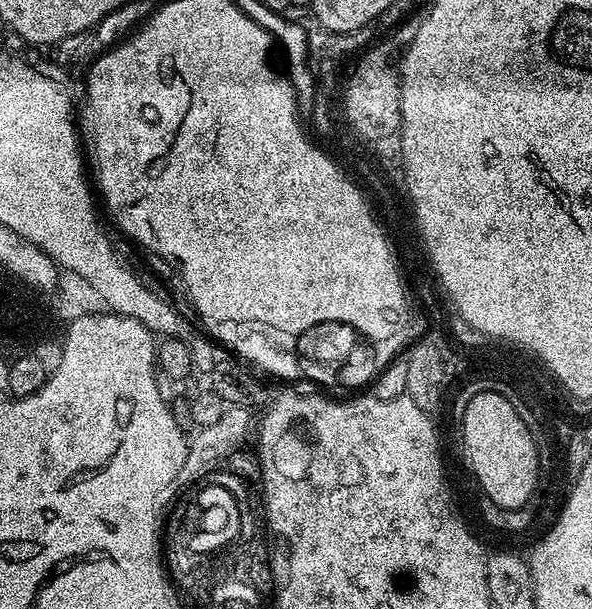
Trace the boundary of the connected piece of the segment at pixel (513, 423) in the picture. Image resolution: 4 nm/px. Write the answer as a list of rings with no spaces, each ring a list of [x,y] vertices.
[[[495,392],[485,393],[467,404],[459,414],[459,420],[461,446],[465,449],[465,458],[469,461],[474,480],[481,485],[480,493],[501,509],[515,510],[527,504],[540,476],[540,461],[535,440],[515,408]]]

